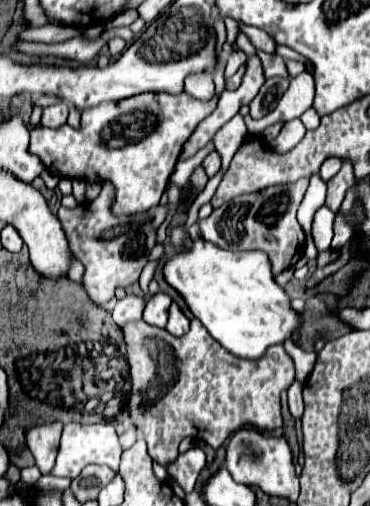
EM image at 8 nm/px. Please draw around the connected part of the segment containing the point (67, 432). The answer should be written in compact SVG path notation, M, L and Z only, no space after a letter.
M110 422L96 424L64 424L62 430L62 440L60 440L60 448L58 448L58 456L52 468L52 476L66 476L66 478L76 478L84 466L88 464L106 464L112 470L118 470L120 464L120 442L118 442L118 434L116 428Z

